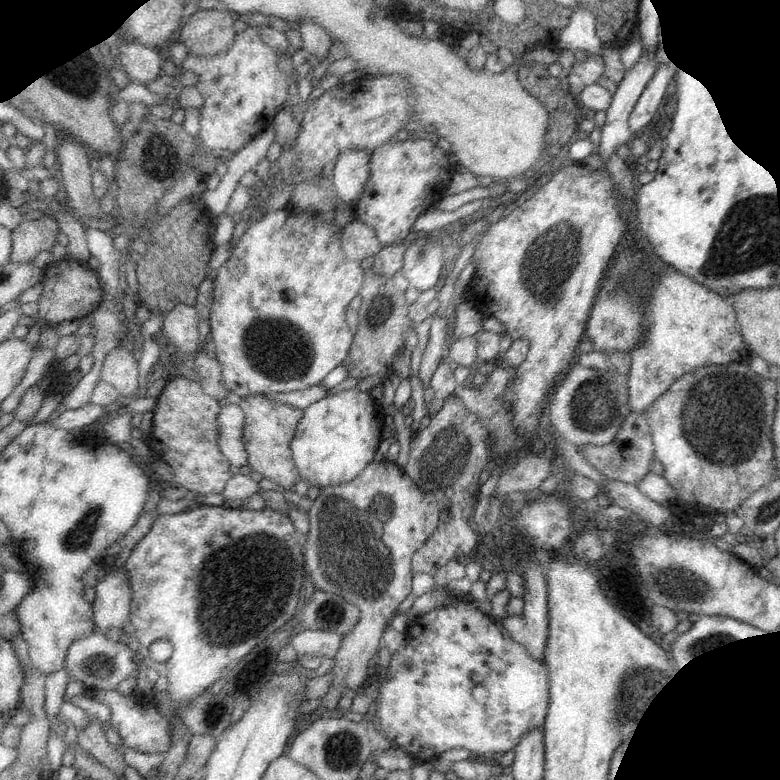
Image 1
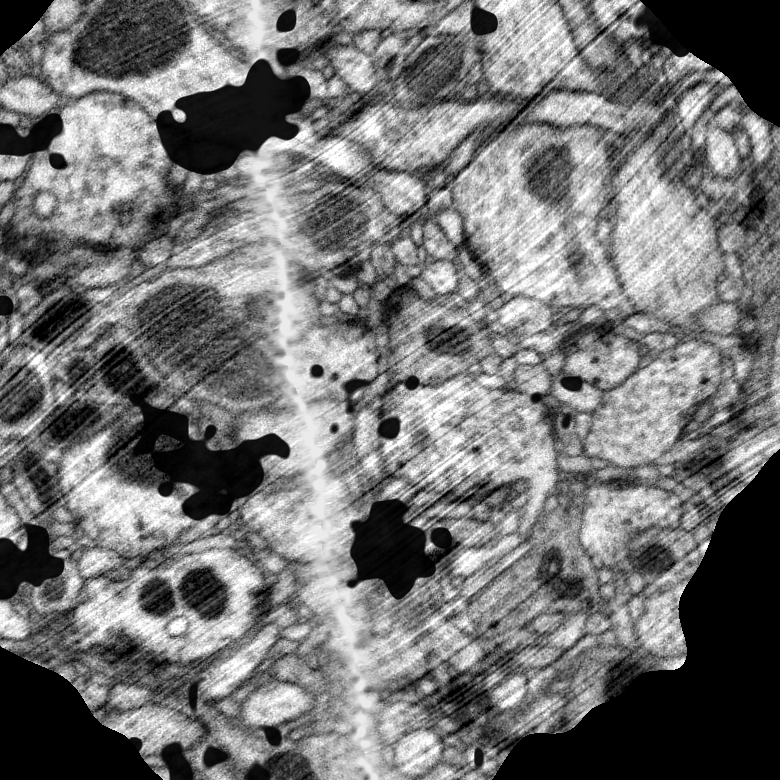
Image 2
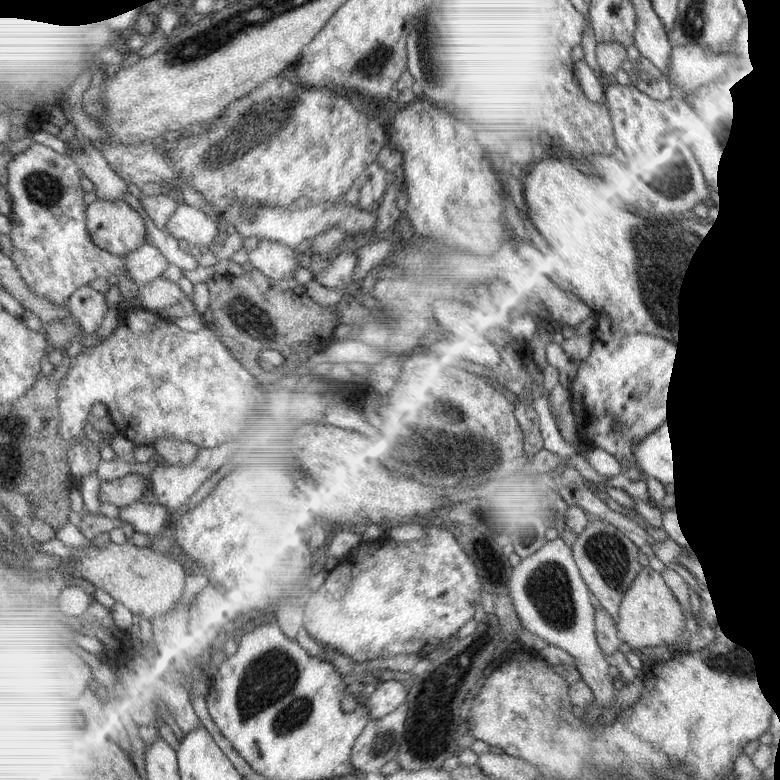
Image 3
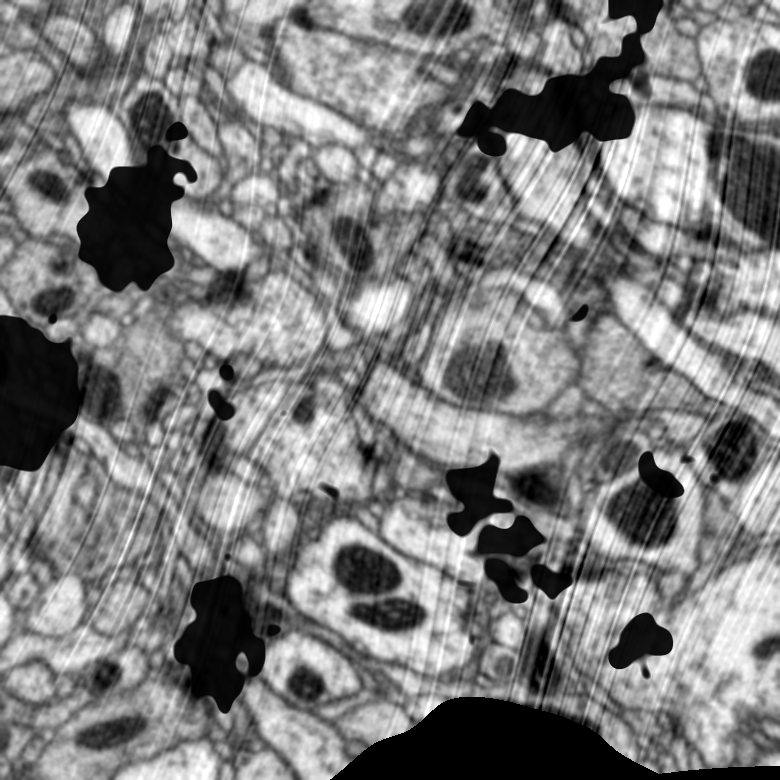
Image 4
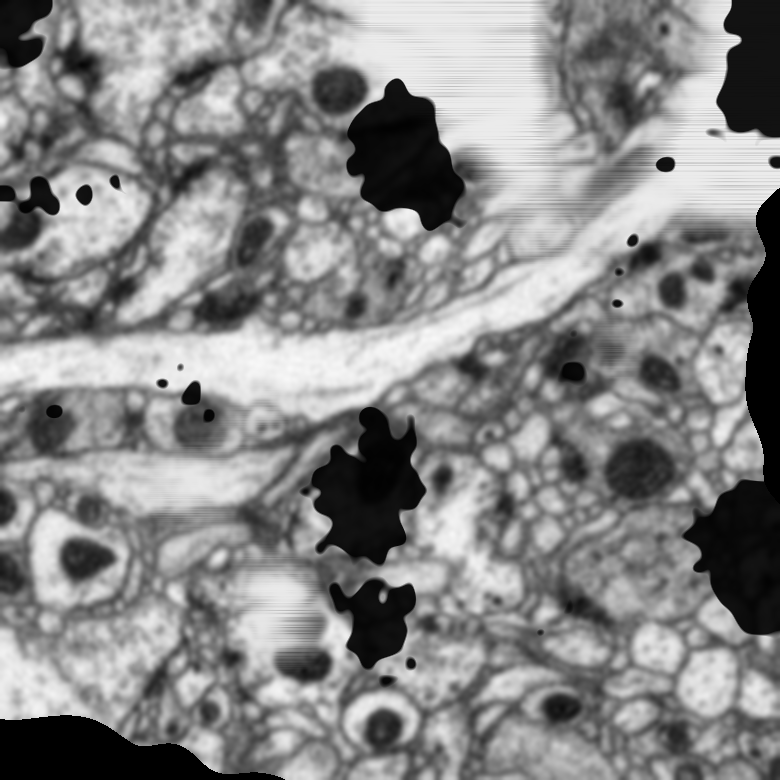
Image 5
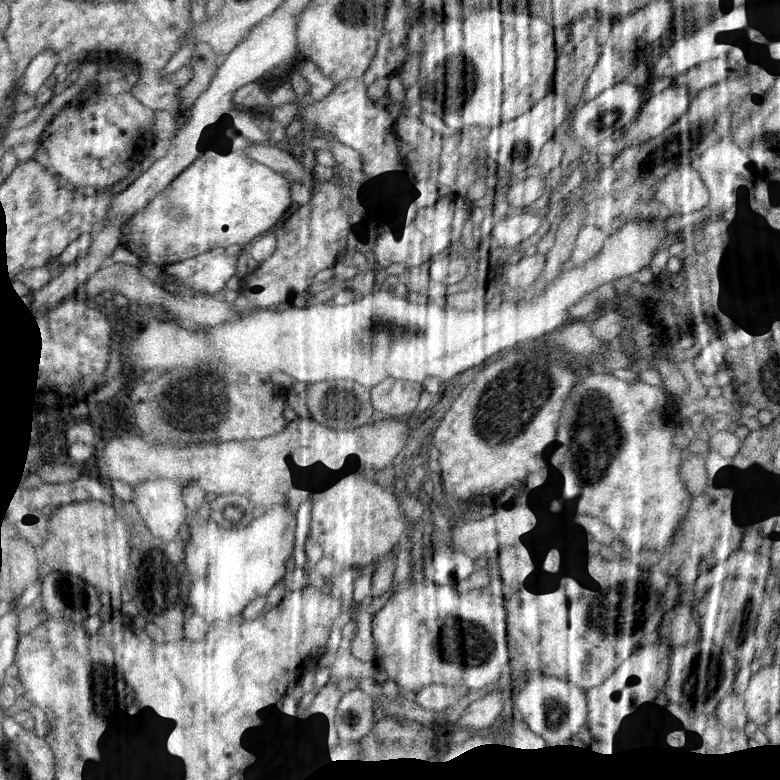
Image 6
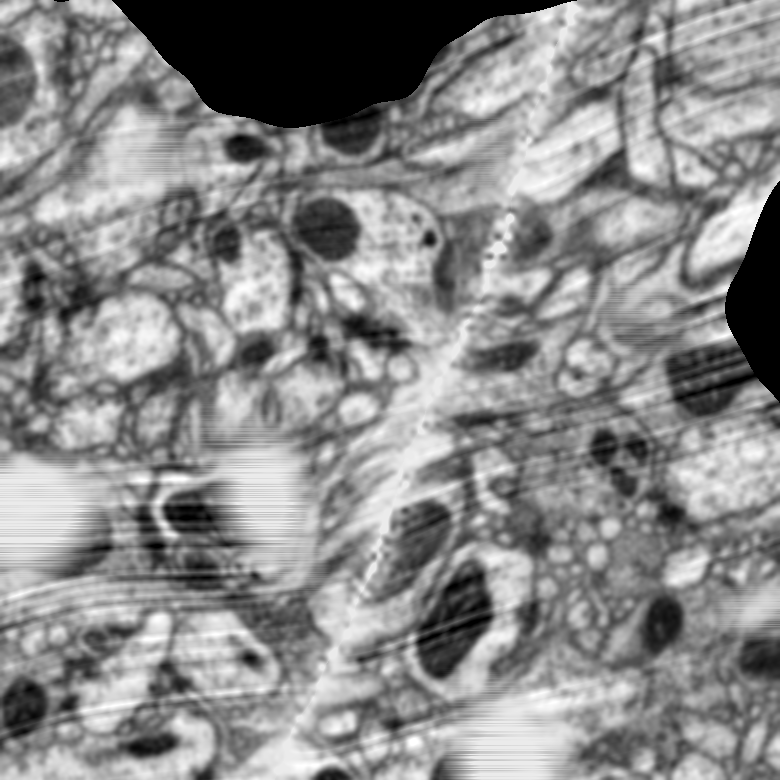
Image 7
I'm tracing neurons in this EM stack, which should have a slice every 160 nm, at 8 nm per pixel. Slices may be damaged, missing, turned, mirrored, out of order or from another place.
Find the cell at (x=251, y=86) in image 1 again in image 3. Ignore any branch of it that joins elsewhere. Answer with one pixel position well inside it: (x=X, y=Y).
(x=18, y=355)

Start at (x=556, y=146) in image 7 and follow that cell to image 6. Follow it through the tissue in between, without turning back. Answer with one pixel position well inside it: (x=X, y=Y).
(x=629, y=36)

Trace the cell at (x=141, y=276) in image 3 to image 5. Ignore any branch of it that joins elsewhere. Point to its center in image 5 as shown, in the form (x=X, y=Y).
(x=438, y=248)

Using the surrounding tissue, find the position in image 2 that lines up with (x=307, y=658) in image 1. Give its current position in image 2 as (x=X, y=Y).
(x=69, y=370)

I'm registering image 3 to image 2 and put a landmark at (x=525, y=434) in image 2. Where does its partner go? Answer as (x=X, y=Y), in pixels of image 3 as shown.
(x=121, y=340)

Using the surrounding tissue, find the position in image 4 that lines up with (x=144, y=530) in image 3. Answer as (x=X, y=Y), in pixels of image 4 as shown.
(x=210, y=446)

